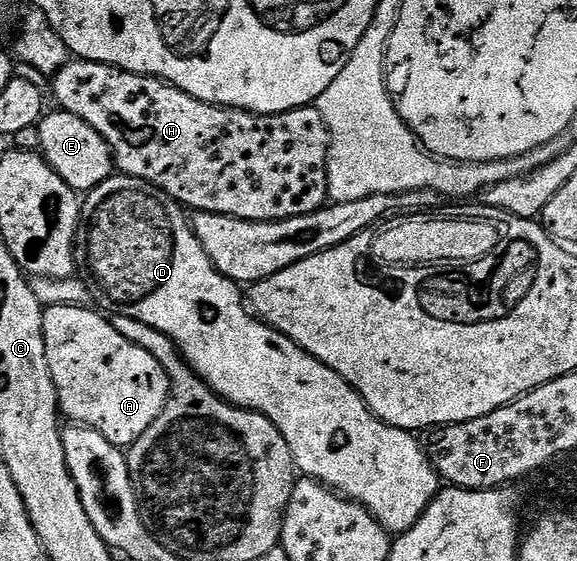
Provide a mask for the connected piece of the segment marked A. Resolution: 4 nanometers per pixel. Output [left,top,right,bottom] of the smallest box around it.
[43,306,169,447]

